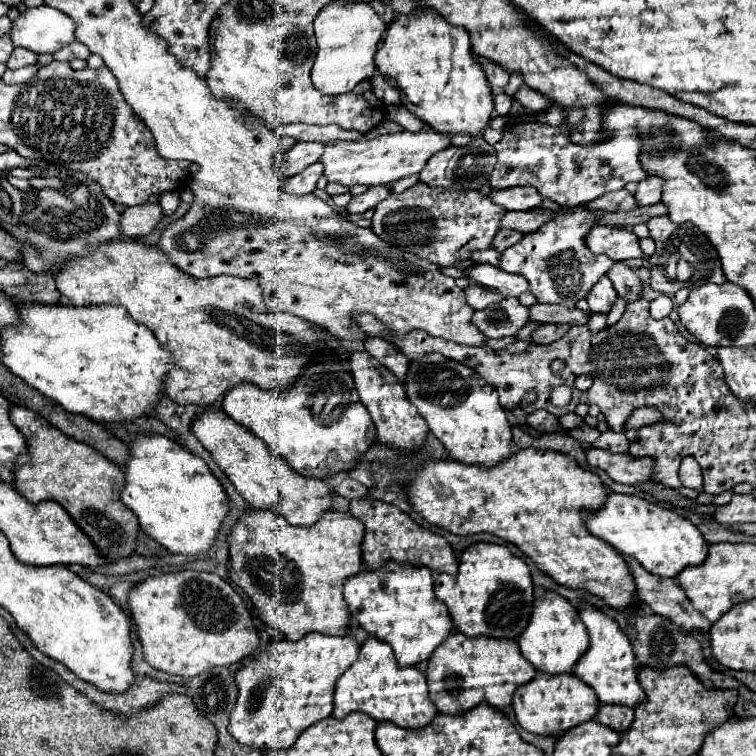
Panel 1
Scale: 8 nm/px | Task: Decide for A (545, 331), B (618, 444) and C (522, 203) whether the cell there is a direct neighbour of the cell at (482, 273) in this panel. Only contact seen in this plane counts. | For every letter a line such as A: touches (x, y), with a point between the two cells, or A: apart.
A: apart
B: apart
C: apart

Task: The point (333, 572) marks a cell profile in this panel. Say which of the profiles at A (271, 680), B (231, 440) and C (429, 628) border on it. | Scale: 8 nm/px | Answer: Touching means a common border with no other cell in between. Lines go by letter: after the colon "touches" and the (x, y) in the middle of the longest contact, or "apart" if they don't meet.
A: touches (316, 632)
B: touches (286, 519)
C: touches (343, 594)

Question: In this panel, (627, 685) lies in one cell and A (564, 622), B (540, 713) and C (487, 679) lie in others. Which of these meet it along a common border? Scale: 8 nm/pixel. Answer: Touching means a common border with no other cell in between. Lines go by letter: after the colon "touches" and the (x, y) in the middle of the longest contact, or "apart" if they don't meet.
A: touches (587, 635)
B: touches (587, 685)
C: apart

